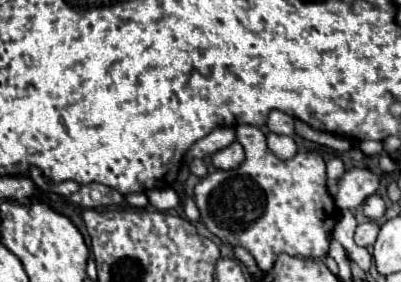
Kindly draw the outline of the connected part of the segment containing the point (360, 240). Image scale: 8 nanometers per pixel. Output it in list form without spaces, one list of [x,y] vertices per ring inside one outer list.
[[[366,222],[366,224],[358,224],[356,232],[354,232],[354,242],[358,246],[372,246],[376,242],[378,236],[378,226],[374,222]]]

